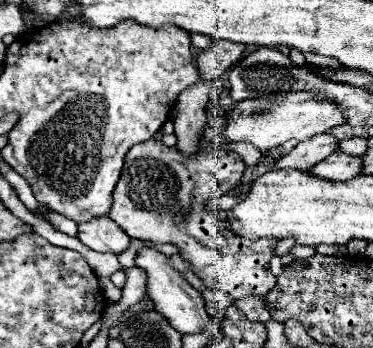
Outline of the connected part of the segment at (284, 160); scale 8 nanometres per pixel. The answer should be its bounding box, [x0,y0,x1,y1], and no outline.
[274,134,338,170]

